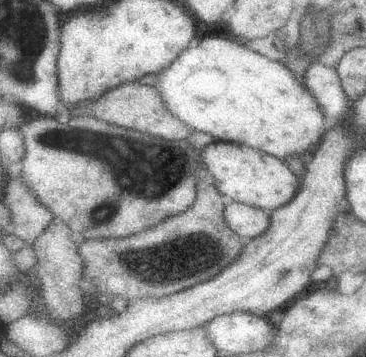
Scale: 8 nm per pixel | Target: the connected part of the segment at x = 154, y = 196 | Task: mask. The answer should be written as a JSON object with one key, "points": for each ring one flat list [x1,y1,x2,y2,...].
{"points":[[38,116,36,120,26,124,28,128,28,154,24,156,22,164,18,170,22,170,22,180,30,186,30,190,36,194,36,198,48,206,56,218,60,218,62,222,66,222,72,232,78,238,84,240,102,240,102,238,126,238,144,230,150,230,154,226,158,226,160,222,166,222,166,218,174,218,176,214,184,214,186,210,190,210,196,202,198,202,198,180,202,176,202,172,206,172,206,164,202,160,202,150,196,150,188,140,178,140,178,142,170,142,164,138,152,138,150,134,142,134,142,132,134,132,130,128,120,128,114,126,110,122,102,122,96,118,72,118,72,120,60,120,56,116]]}

